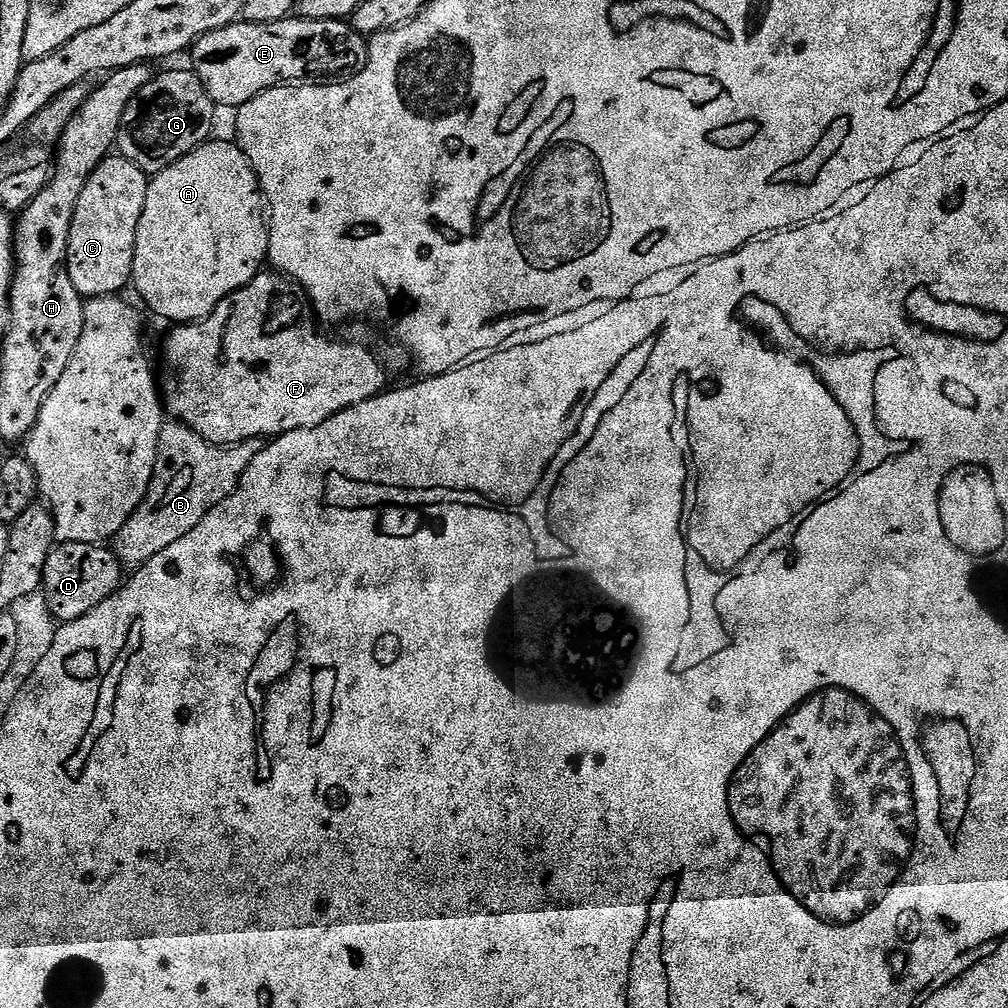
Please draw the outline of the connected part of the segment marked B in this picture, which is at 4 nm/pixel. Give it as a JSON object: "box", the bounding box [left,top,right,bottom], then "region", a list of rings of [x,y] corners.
{"box":[114,423,265,566],"region":[[[165,423],[158,438],[158,458],[144,501],[114,537],[116,555],[125,565],[139,566],[154,558],[154,554],[162,554],[166,546],[174,546],[178,538],[190,534],[211,508],[235,490],[246,466],[254,462],[264,446],[265,441],[260,438],[243,440],[235,446],[211,444],[182,423]]]}

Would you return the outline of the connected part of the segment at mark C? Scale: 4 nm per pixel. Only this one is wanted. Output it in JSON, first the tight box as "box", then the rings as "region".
{"box":[68,154,149,296],"region":[[[119,154],[108,155],[90,174],[78,198],[68,239],[68,273],[70,282],[74,282],[74,290],[78,290],[80,296],[114,296],[123,293],[124,287],[129,287],[134,266],[138,222],[142,218],[142,206],[146,206],[149,179],[149,173],[142,171],[134,162]]]}

